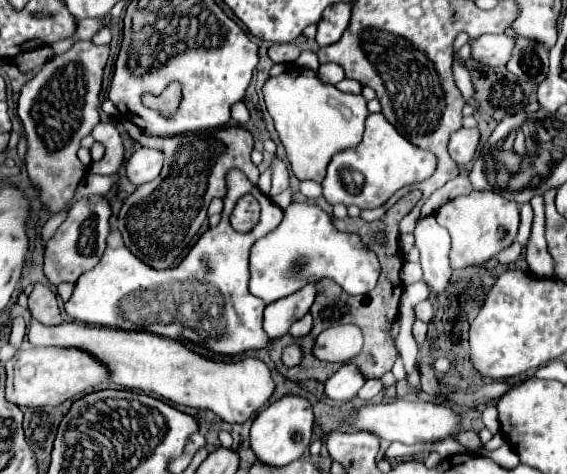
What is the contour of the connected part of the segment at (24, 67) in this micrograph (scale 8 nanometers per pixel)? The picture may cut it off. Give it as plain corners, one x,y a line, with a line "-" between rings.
41,47
41,49
35,49
35,51
27,51
23,55
17,55
17,65
19,65
21,71
29,71
33,67
39,67
39,65
47,63
51,57
53,57
51,49

